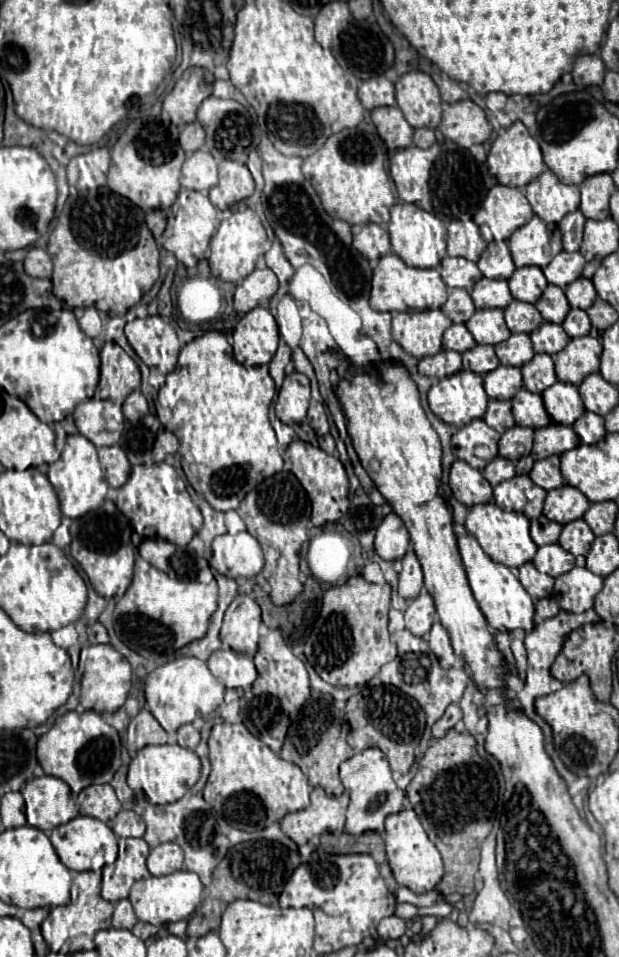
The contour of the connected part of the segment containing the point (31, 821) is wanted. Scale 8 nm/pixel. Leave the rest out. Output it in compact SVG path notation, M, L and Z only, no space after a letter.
M43 775L27 781L21 795L25 799L27 824L41 831L51 831L77 815L69 785L57 777Z

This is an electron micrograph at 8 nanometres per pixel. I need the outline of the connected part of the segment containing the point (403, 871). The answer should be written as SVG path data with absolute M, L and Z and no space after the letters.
M413 809L389 815L385 819L385 847L387 847L389 867L399 885L405 885L413 893L421 895L421 893L435 889L435 885L441 881L441 877L443 877L441 855L439 855L437 847L431 843L431 839L427 837L427 833Z

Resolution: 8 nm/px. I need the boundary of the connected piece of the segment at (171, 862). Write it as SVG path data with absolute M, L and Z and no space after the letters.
M161 843L151 849L147 857L147 869L151 875L169 875L185 869L185 852L177 843Z

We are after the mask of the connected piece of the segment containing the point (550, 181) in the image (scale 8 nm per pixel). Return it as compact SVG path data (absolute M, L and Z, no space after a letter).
M545 169L525 187L525 197L535 215L547 223L559 223L567 213L579 207L579 187L561 183L551 169Z

